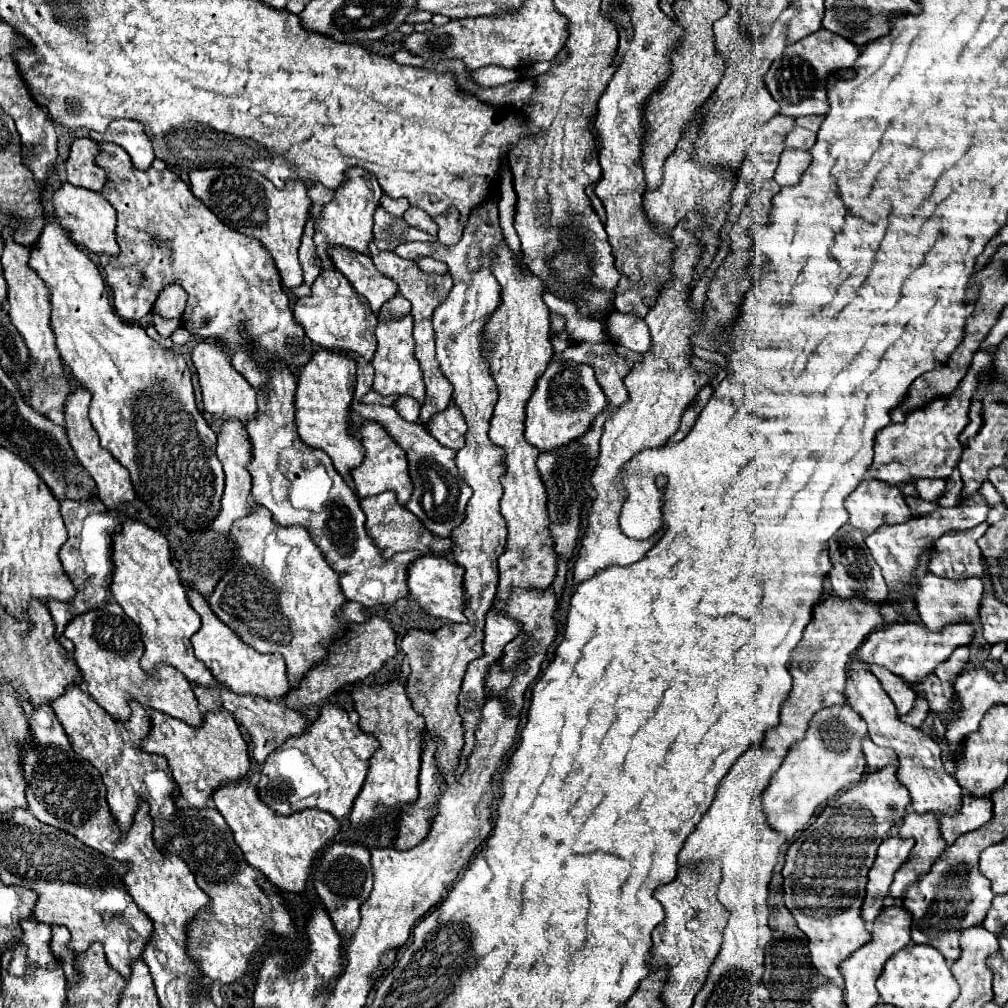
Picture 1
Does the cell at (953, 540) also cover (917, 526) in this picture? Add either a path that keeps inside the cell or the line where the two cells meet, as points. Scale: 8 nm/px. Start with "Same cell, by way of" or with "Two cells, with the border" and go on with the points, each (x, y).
Two cells, with the border (933, 548), (933, 544), (942, 535), (948, 533), (948, 531), (973, 529), (974, 527), (976, 527), (976, 525), (980, 525), (980, 523), (986, 521)

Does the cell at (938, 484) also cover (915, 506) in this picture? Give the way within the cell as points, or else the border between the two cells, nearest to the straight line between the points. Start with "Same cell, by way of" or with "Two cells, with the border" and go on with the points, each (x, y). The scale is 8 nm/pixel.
Two cells, with the border (918, 496), (923, 497), (928, 501), (939, 502)

